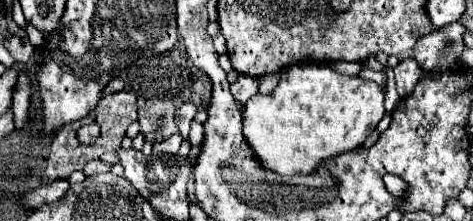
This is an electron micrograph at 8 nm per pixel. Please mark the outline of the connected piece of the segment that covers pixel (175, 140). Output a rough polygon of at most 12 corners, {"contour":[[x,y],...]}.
{"contour":[[174,134],[153,146],[153,154],[178,153],[182,142]]}

